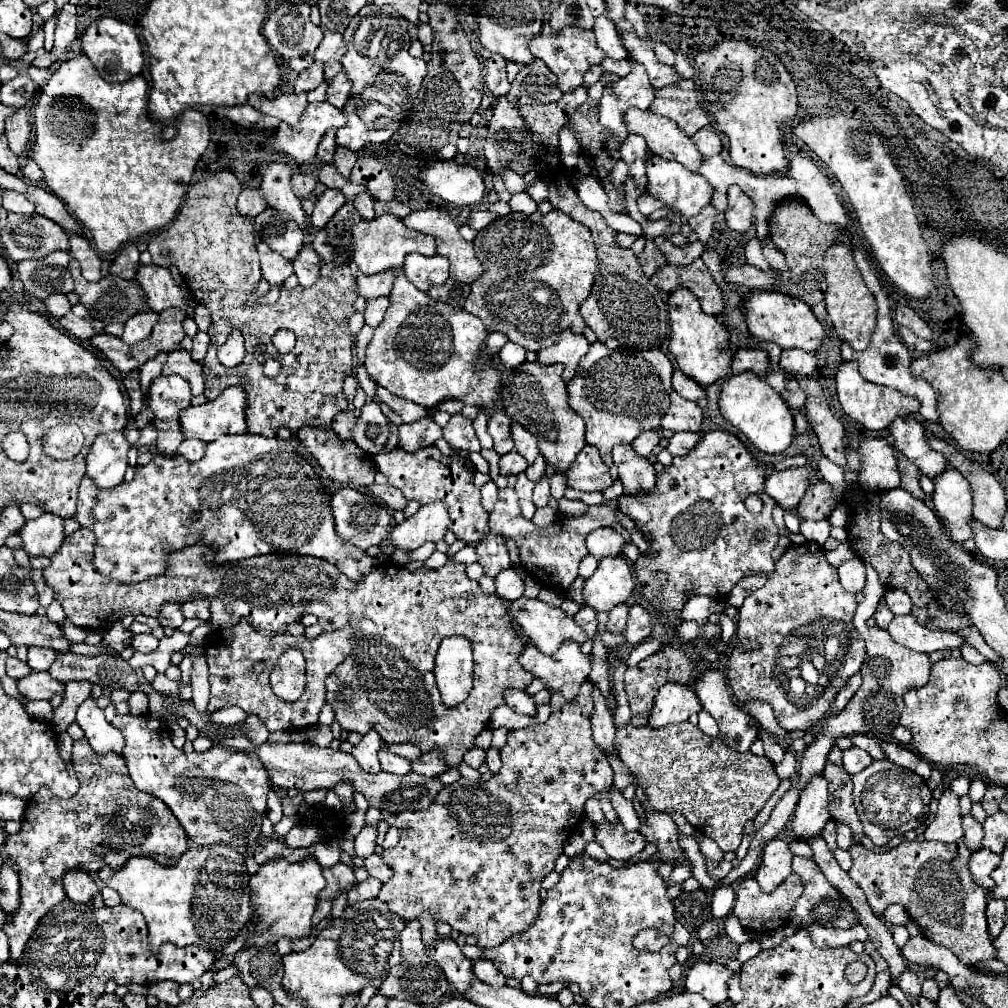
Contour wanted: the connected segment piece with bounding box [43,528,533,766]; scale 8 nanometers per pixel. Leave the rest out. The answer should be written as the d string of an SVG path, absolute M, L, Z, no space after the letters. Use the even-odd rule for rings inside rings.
M79 528L77 532L73 532L71 536L67 536L67 538L63 540L61 548L57 550L57 554L51 556L51 566L43 570L45 582L47 582L47 584L53 588L53 592L55 592L55 600L63 606L65 616L67 616L77 628L85 628L85 630L99 629L99 632L102 632L108 630L115 622L119 622L121 618L125 618L127 614L133 614L133 616L137 616L137 614L143 614L143 616L157 616L159 608L161 608L165 602L183 604L187 598L209 598L209 602L211 602L211 606L209 606L211 618L209 618L209 620L211 620L211 624L213 624L215 630L217 630L217 626L219 626L219 628L231 628L231 626L235 626L241 618L245 618L257 632L261 632L261 634L265 634L265 636L269 636L269 632L281 634L281 632L285 632L287 624L299 620L303 614L315 614L315 616L319 618L319 622L321 622L323 632L333 632L333 630L337 630L337 626L347 626L347 624L349 624L349 626L355 626L357 644L353 646L351 654L349 654L349 656L333 670L333 674L325 680L325 682L327 682L327 702L333 706L333 712L335 712L337 722L341 724L341 728L347 730L347 732L353 730L353 732L359 732L359 734L365 734L365 730L375 728L375 730L381 734L381 738L383 738L385 742L411 742L411 744L417 744L417 746L421 748L421 752L429 752L429 750L441 748L441 750L445 752L445 760L449 762L449 766L461 764L463 754L465 754L469 748L475 746L473 738L475 738L479 732L483 732L483 730L487 728L489 718L491 718L491 712L493 712L497 706L501 706L501 704L505 702L505 700L503 700L503 692L505 692L507 688L519 688L519 690L523 690L523 688L529 686L531 680L533 680L533 676L529 676L529 672L525 672L525 670L521 668L521 664L517 662L517 656L519 656L521 648L525 646L525 638L521 636L521 632L517 630L513 618L509 616L507 602L501 600L501 598L495 596L495 594L493 594L493 596L485 594L485 592L481 590L479 582L471 580L471 578L465 574L465 564L447 562L447 564L445 564L443 568L439 568L439 570L419 568L417 572L409 572L409 570L405 570L403 566L397 566L397 564L391 564L391 562L389 562L389 564L385 564L385 566L381 566L381 568L373 568L373 572L371 572L369 576L365 576L363 584L353 584L347 576L341 576L341 574L337 572L337 566L329 564L327 560L317 560L317 558L307 558L307 556L289 556L289 554L265 554L265 556L253 556L253 558L245 558L245 560L225 562L225 564L213 566L213 560L215 560L215 558L213 558L213 556L215 556L215 554L213 554L213 548L209 548L209 546L205 546L205 544L193 544L193 546L181 548L181 550L177 550L177 552L171 552L171 554L167 556L167 570L165 570L165 574L161 574L161 576L157 576L157 578L143 580L143 582L121 582L121 580L113 580L113 578L101 576L101 574L93 568L93 548L95 548L95 536L93 536L93 532L89 532L87 528ZM447 636L465 636L465 638L473 644L473 662L475 662L475 668L473 668L473 688L471 688L467 700L461 702L461 704L455 706L455 708L445 708L445 706L443 706L441 696L439 696L439 690L437 690L437 686L435 686L435 678L433 678L435 650L439 648L441 640L447 638ZM337 684L347 684L347 686L353 688L355 696L353 696L353 700L351 700L349 704L347 704L347 702L343 700L343 696L337 692Z

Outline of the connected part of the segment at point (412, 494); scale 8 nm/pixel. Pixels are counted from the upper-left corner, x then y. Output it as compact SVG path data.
M435 446L421 448L413 454L405 450L391 450L381 452L375 456L379 472L387 476L387 482L401 490L405 500L417 500L421 506L429 504L431 500L445 502L449 510L449 530L455 534L457 540L463 540L467 544L477 544L481 536L485 536L487 528L487 510L481 506L481 494L479 488L473 484L473 476L467 470L467 460L463 454L451 454L445 456Z

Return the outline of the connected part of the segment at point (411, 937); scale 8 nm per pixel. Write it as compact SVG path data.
M413 920L413 924L405 924L405 930L399 936L401 940L401 962L391 968L385 982L379 986L377 994L383 994L385 998L397 998L397 1000L409 1000L417 1002L421 1006L437 1006L443 996L457 994L455 988L449 984L443 970L427 956L425 944L421 942L421 924Z

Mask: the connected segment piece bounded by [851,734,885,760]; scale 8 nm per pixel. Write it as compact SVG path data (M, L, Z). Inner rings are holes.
M855 734L851 740L853 740L853 746L859 746L865 752L869 752L871 758L875 758L875 760L885 758L885 754L881 752L881 740L877 740L873 736L867 736L867 734Z

